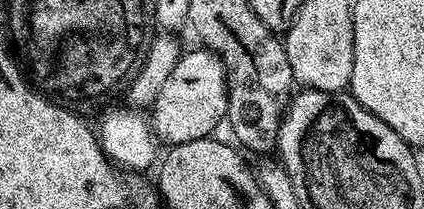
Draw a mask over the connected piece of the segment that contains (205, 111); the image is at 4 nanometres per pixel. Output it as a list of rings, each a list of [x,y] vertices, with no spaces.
[[[185,50],[181,54],[176,71],[171,70],[170,77],[163,82],[162,91],[150,108],[150,126],[157,140],[164,142],[165,139],[165,144],[209,138],[215,132],[212,130],[225,122],[228,113],[228,73],[216,52],[199,50]]]

